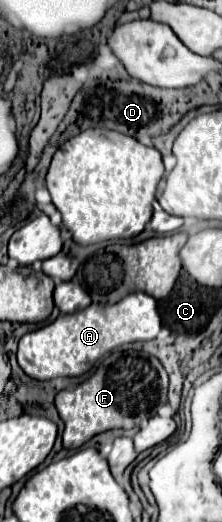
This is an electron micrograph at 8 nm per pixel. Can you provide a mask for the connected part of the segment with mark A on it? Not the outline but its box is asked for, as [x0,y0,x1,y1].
[17,292,161,380]

